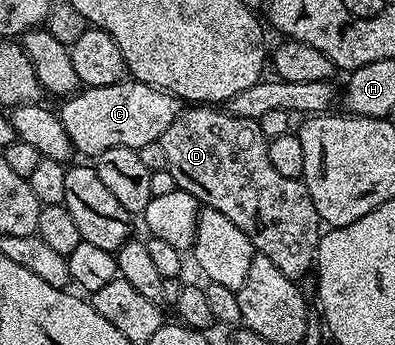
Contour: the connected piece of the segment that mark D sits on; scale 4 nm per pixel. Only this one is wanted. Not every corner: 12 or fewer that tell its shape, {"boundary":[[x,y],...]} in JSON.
{"boundary":[[178,111],[160,142],[179,188],[295,282],[323,225],[255,120]]}

